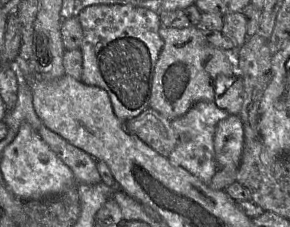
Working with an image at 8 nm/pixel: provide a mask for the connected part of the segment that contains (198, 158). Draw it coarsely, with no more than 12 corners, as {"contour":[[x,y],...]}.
{"contour":[[200,101],[172,120],[167,159],[209,184],[216,126],[228,115]]}

